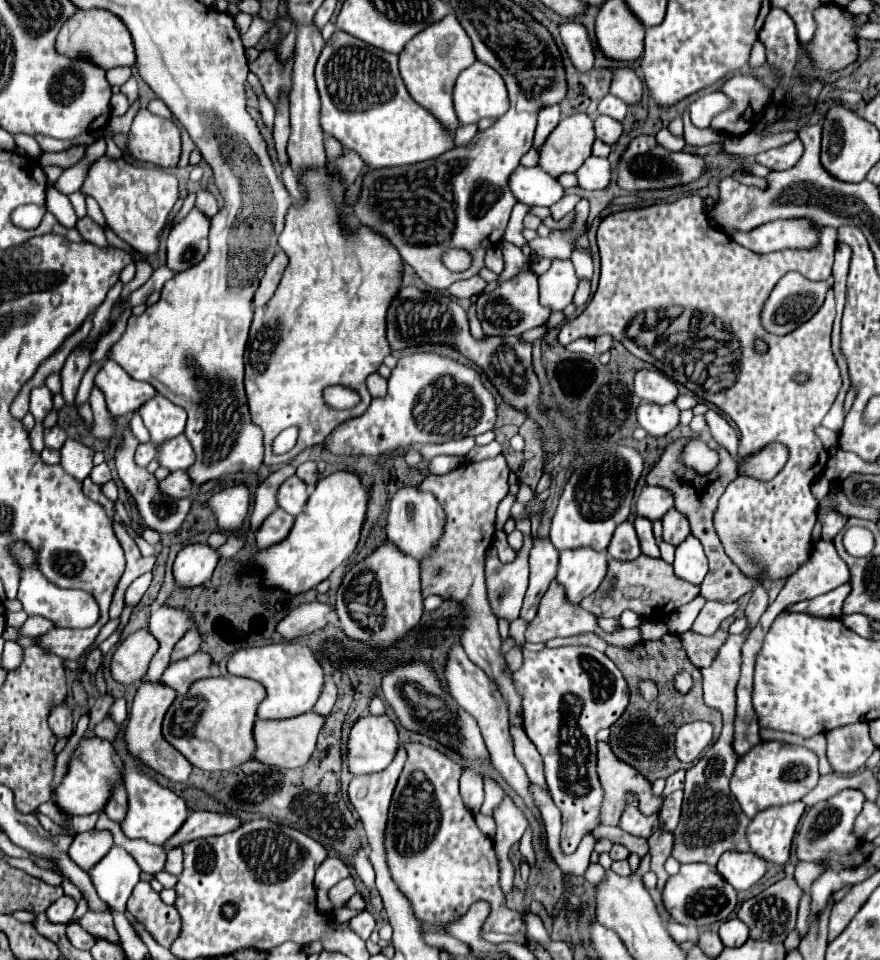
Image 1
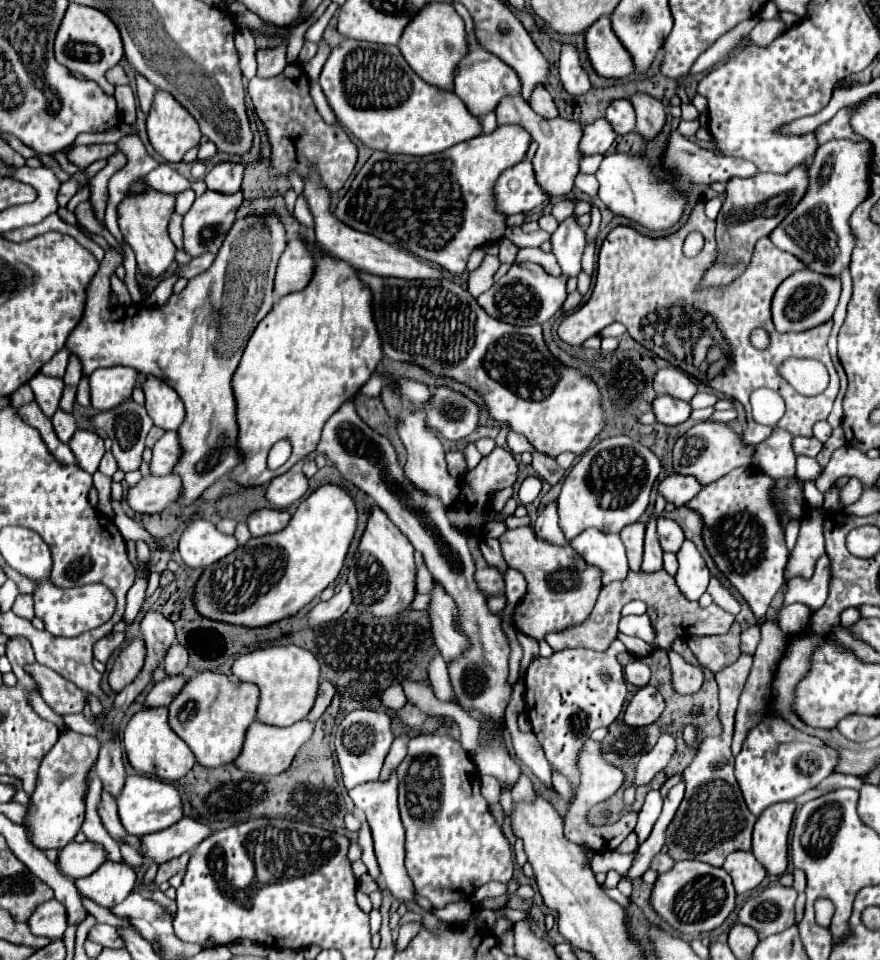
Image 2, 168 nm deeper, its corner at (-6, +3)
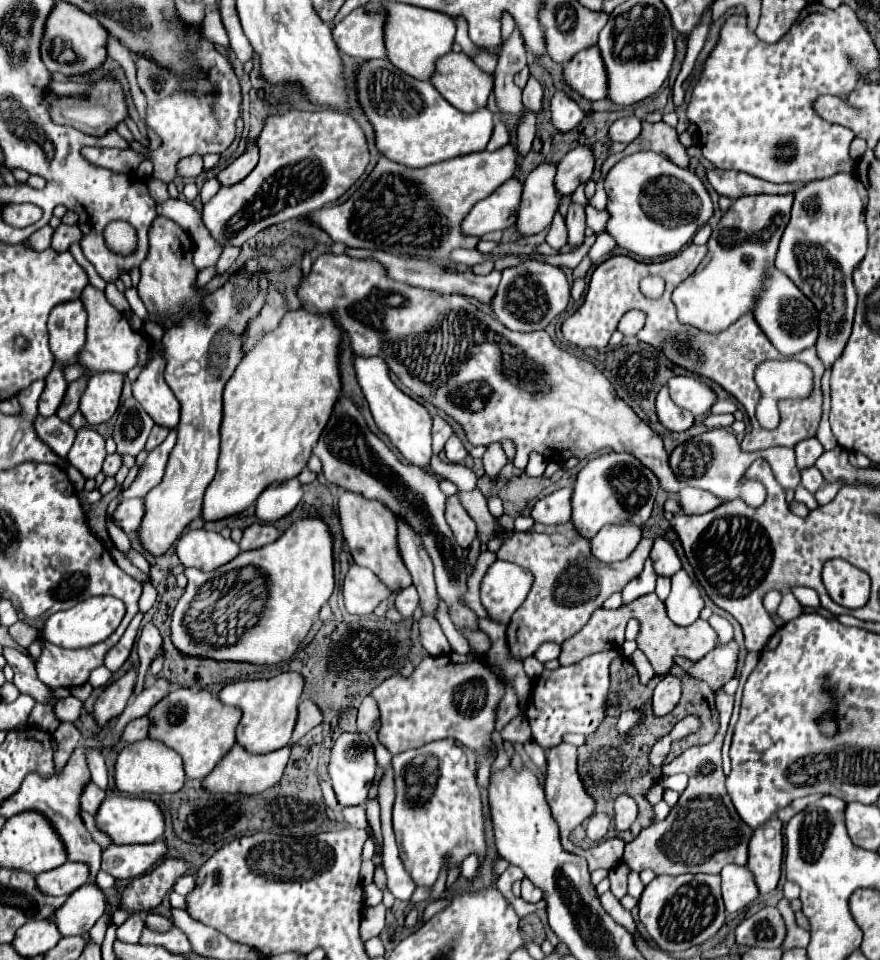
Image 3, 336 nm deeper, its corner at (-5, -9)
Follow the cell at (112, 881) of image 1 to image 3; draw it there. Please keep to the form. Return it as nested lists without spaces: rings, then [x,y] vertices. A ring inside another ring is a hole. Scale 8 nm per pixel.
[[[87,882],[85,886],[77,888],[67,902],[49,916],[51,922],[59,928],[63,936],[79,936],[83,932],[89,932],[95,922],[105,914],[107,910],[107,896],[95,882]]]

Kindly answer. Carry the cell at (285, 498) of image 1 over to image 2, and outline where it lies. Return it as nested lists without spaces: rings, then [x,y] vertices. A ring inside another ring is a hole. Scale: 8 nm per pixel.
[[[292,468],[286,474],[274,478],[266,488],[266,500],[274,508],[288,508],[298,502],[308,490],[308,478],[300,472],[300,468]]]

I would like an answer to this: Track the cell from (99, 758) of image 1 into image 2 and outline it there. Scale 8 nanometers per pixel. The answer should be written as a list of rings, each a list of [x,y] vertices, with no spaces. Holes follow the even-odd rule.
[[[68,728],[60,732],[60,740],[56,746],[44,756],[36,788],[30,796],[30,804],[24,816],[24,828],[30,842],[40,850],[60,850],[68,842],[74,840],[82,822],[84,822],[84,790],[86,790],[86,776],[98,758],[100,742],[94,736],[76,734]]]

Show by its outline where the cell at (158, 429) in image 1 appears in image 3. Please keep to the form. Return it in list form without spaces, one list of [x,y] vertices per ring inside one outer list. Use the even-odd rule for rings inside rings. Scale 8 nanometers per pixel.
[[[153,350],[153,360],[133,384],[133,398],[145,408],[157,426],[173,430],[179,424],[179,402],[163,380],[165,360]]]

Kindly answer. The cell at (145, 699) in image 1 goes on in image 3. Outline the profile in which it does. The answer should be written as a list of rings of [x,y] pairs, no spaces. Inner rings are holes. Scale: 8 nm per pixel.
[[[143,738],[133,744],[127,744],[117,758],[115,764],[115,784],[121,792],[127,794],[167,794],[167,792],[179,792],[185,782],[185,770],[181,756],[167,748],[163,742],[153,738]]]

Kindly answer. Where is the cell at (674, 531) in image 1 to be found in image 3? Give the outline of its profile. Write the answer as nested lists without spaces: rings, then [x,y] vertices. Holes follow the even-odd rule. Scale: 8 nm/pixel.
[[[663,536],[655,538],[653,550],[651,550],[651,560],[653,560],[653,568],[659,576],[673,576],[677,570],[681,570],[681,560],[677,556],[675,546]]]

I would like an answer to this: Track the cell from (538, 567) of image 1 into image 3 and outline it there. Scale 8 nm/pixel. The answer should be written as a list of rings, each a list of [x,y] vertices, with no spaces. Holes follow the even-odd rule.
[[[563,488],[547,498],[537,500],[537,504],[531,510],[531,518],[539,524],[551,524],[551,526],[569,522],[569,498],[571,488]]]

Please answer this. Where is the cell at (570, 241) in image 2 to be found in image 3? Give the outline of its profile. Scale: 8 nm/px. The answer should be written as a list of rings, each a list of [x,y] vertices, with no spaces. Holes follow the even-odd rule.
[[[571,204],[569,212],[565,216],[565,224],[567,224],[567,244],[577,250],[585,242],[585,212],[583,212],[583,206]]]

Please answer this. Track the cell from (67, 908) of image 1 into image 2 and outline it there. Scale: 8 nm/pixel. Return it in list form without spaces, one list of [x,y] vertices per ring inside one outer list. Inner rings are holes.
[[[58,900],[44,902],[28,918],[28,926],[34,936],[58,940],[58,938],[62,938],[62,934],[66,930],[66,910]]]

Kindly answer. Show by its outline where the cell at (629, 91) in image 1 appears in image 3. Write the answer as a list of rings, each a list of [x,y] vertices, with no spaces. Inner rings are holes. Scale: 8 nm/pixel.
[[[643,120],[643,130],[639,134],[639,138],[635,138],[631,144],[627,144],[627,148],[623,152],[613,154],[607,158],[602,165],[602,174],[605,176],[607,172],[625,156],[633,154],[633,152],[641,152],[641,150],[651,150],[657,154],[663,154],[665,158],[669,158],[671,162],[675,162],[677,166],[685,168],[689,164],[689,156],[685,152],[685,146],[681,146],[681,142],[677,140],[677,132],[675,128],[667,126],[665,122],[645,122]]]

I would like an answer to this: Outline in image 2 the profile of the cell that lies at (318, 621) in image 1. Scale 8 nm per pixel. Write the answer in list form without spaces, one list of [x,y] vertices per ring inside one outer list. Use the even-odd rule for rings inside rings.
[[[344,584],[340,588],[338,594],[334,594],[330,600],[326,602],[320,602],[312,608],[312,612],[308,614],[308,622],[310,626],[316,626],[316,624],[324,624],[324,622],[332,622],[336,618],[340,618],[350,606],[352,606],[352,590],[348,584]]]

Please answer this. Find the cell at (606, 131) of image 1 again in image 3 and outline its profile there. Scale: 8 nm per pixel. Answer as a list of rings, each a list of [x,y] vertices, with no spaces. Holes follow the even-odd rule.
[[[577,146],[565,154],[557,166],[557,190],[571,196],[577,186],[587,182],[595,170],[595,156],[591,146]]]

